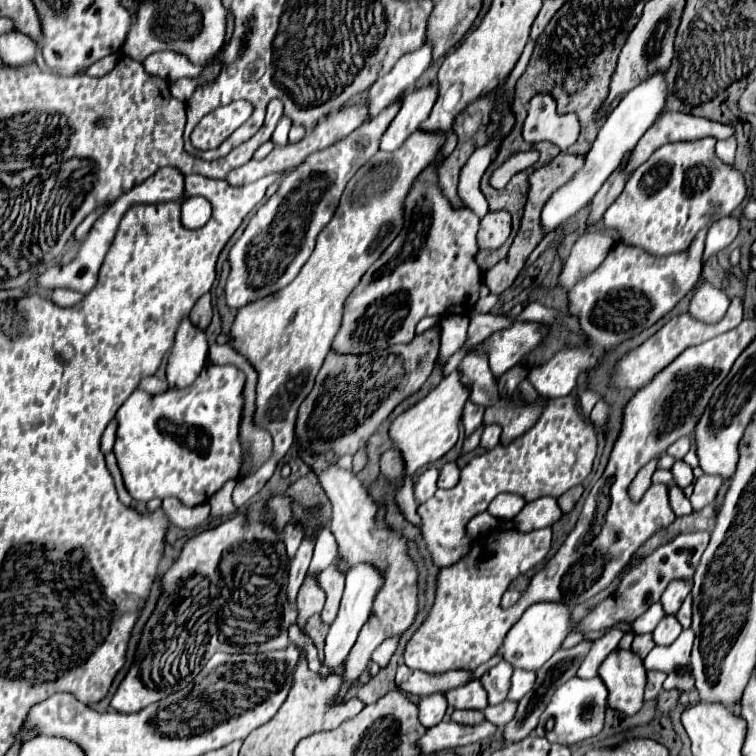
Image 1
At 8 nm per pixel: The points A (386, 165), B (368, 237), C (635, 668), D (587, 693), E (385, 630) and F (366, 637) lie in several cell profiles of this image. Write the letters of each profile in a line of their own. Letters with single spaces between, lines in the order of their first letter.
A B
C
D
E F

